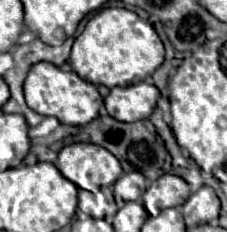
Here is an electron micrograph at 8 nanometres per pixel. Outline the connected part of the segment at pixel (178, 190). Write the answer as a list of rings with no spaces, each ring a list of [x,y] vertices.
[[[164,174],[162,178],[154,180],[150,188],[142,196],[142,204],[150,216],[156,216],[164,208],[176,208],[186,202],[190,196],[188,184],[174,174]]]

